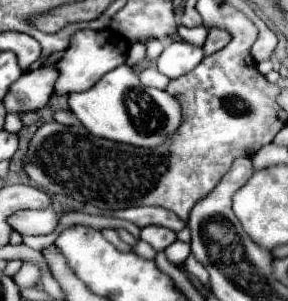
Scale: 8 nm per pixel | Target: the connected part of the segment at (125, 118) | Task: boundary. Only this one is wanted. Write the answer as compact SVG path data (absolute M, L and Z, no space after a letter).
M128 65L116 67L92 89L68 95L68 105L94 137L134 147L160 147L162 143L168 143L182 125L180 101L166 91L144 87L138 73Z

